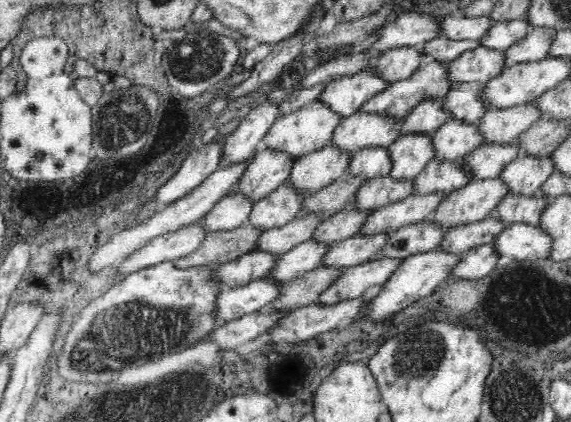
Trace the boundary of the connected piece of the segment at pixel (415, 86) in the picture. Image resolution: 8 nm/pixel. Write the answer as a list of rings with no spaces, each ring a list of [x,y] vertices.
[[[427,59],[411,75],[401,81],[394,82],[392,86],[381,94],[367,100],[360,109],[365,112],[389,113],[397,121],[403,120],[412,108],[421,100],[429,97],[445,97],[457,84],[449,77],[449,62]]]

